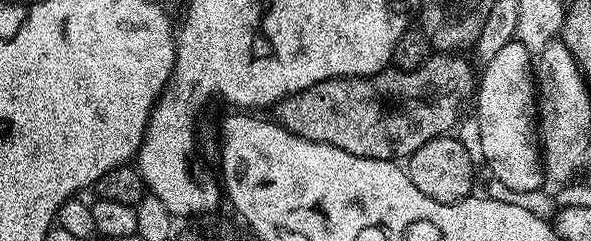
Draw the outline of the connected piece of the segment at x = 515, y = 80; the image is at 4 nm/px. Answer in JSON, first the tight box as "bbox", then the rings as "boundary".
{"bbox":[475,40,543,191],"boundary":[[[514,40],[507,43],[507,47],[503,47],[499,51],[495,51],[495,59],[484,62],[483,68],[479,73],[479,84],[475,90],[475,106],[477,105],[477,141],[481,144],[481,157],[489,164],[492,180],[499,183],[507,183],[507,187],[511,187],[515,191],[535,191],[542,188],[543,185],[543,162],[541,159],[541,146],[539,144],[539,118],[537,115],[537,86],[535,84],[535,57],[527,51],[527,47],[523,47],[523,43]]]}

